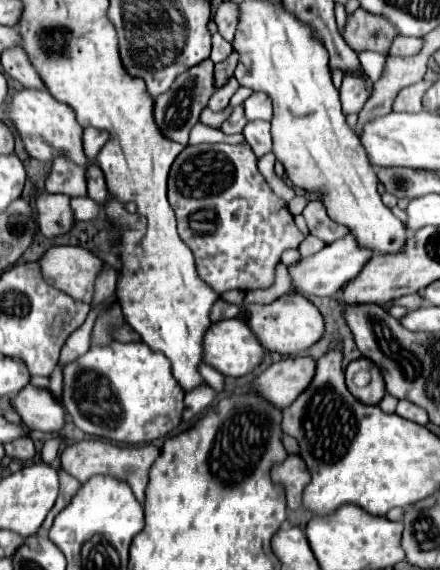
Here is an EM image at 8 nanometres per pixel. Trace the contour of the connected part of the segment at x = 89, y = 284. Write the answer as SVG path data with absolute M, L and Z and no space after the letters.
M55 245L45 251L37 265L49 285L91 303L95 277L101 269L101 259L91 251L73 245Z

